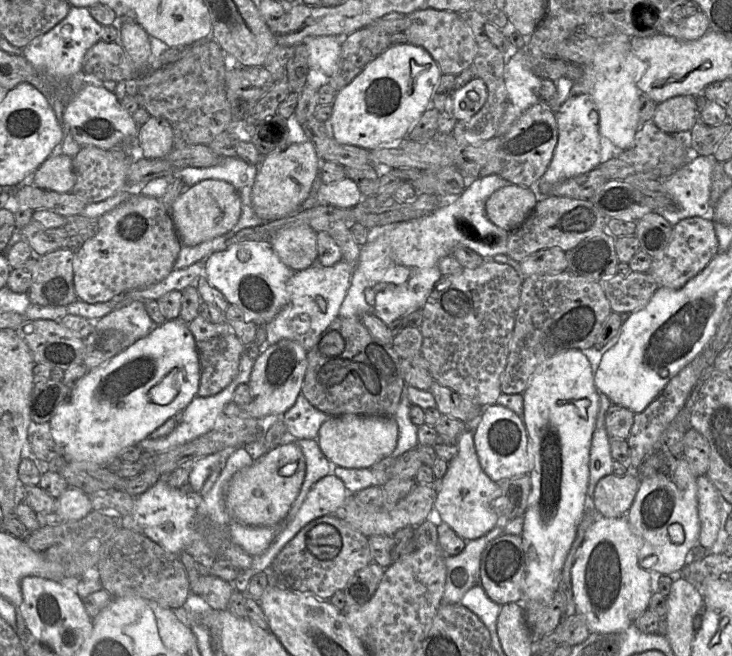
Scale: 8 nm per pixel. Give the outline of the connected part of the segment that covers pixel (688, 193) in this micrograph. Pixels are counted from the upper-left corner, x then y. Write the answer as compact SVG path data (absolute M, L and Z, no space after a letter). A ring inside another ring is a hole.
M692 155L691 159L675 171L662 184L675 203L674 212L662 212L673 225L679 220L699 216L713 220L714 206L710 204L712 171L716 160L711 156Z

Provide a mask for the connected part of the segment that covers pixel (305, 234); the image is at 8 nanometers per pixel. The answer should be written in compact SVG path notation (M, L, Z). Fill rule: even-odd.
M308 224L286 227L273 237L270 244L289 268L303 270L317 261L316 233Z

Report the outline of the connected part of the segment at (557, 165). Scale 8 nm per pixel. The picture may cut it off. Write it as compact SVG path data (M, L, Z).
M590 93L570 95L555 113L558 140L552 159L540 178L540 183L553 185L593 170L601 164L603 138L599 131L598 114Z

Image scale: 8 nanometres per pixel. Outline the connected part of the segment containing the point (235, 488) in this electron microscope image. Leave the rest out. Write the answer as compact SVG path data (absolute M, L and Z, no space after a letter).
M296 442L281 444L236 472L225 493L230 517L250 526L269 526L282 520L295 501L306 473L305 457Z

